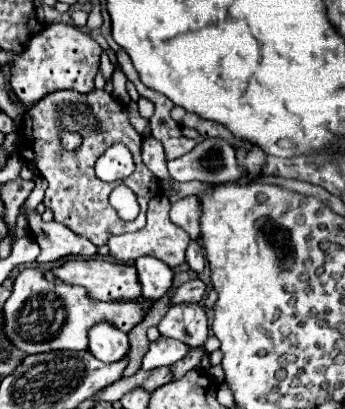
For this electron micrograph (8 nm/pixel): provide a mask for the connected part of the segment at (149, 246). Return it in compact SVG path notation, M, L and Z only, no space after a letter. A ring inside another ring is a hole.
M156 196L150 200L150 212L148 212L148 222L144 228L136 230L136 232L128 232L128 234L118 234L118 236L110 236L108 238L108 248L110 248L110 256L114 256L116 260L136 260L138 256L150 254L162 262L166 262L170 268L176 268L180 264L186 262L186 248L190 242L190 236L186 230L182 230L180 226L176 226L170 218L170 202L166 196Z

